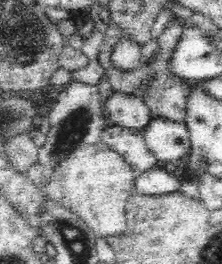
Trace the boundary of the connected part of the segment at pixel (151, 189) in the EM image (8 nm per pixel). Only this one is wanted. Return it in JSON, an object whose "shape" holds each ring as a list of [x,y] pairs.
{"shape":[[[159,166],[149,172],[137,174],[134,180],[134,192],[137,195],[157,196],[180,190],[181,181],[175,175]]]}

